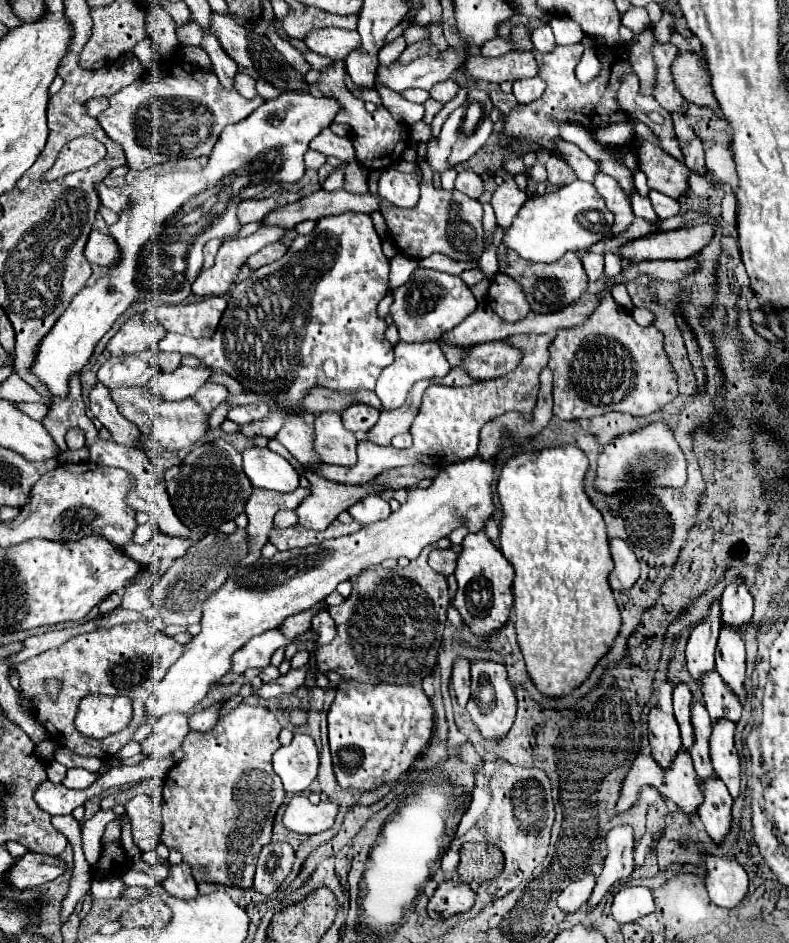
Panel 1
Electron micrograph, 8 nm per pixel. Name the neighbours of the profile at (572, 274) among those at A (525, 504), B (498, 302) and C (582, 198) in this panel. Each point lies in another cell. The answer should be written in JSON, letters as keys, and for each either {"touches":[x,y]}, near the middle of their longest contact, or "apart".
{"A":"apart","B":{"touches":[521,288]},"C":{"touches":[539,262]}}

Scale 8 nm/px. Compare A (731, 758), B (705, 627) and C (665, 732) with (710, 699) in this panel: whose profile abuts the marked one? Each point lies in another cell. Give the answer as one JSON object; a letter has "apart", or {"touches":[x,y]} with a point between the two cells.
{"A":{"touches":[725,719]},"B":{"touches":[706,675]},"C":"apart"}

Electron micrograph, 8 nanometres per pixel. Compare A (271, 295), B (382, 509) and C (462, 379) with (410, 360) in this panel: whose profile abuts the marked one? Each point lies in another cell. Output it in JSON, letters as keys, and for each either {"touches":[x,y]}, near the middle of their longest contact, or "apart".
{"A":{"touches":[385,367]},"B":"apart","C":{"touches":[442,377]}}

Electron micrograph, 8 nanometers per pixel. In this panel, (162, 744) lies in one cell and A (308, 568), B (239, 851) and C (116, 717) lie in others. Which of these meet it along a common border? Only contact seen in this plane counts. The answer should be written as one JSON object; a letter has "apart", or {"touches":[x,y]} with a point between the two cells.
{"A":{"touches":[170,713]},"B":{"touches":[183,739]},"C":"apart"}

